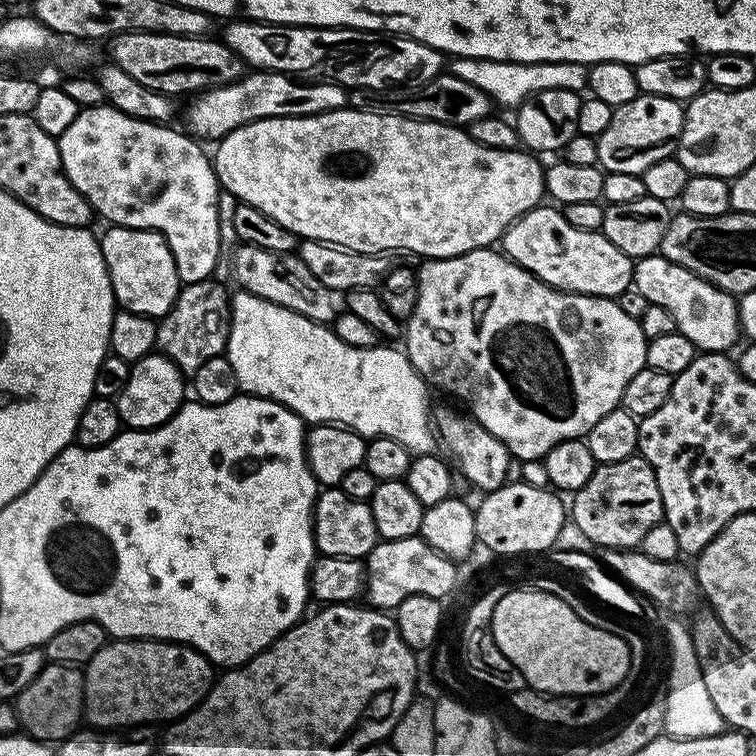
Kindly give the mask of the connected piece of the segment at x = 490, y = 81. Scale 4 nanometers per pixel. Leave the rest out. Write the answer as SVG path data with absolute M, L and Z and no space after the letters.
M458 56L451 61L451 75L470 82L470 86L478 86L497 105L520 105L523 100L533 96L535 92L561 88L571 92L583 93L588 86L587 64L574 62L554 62L553 64L512 64L509 60L479 60L469 56Z

